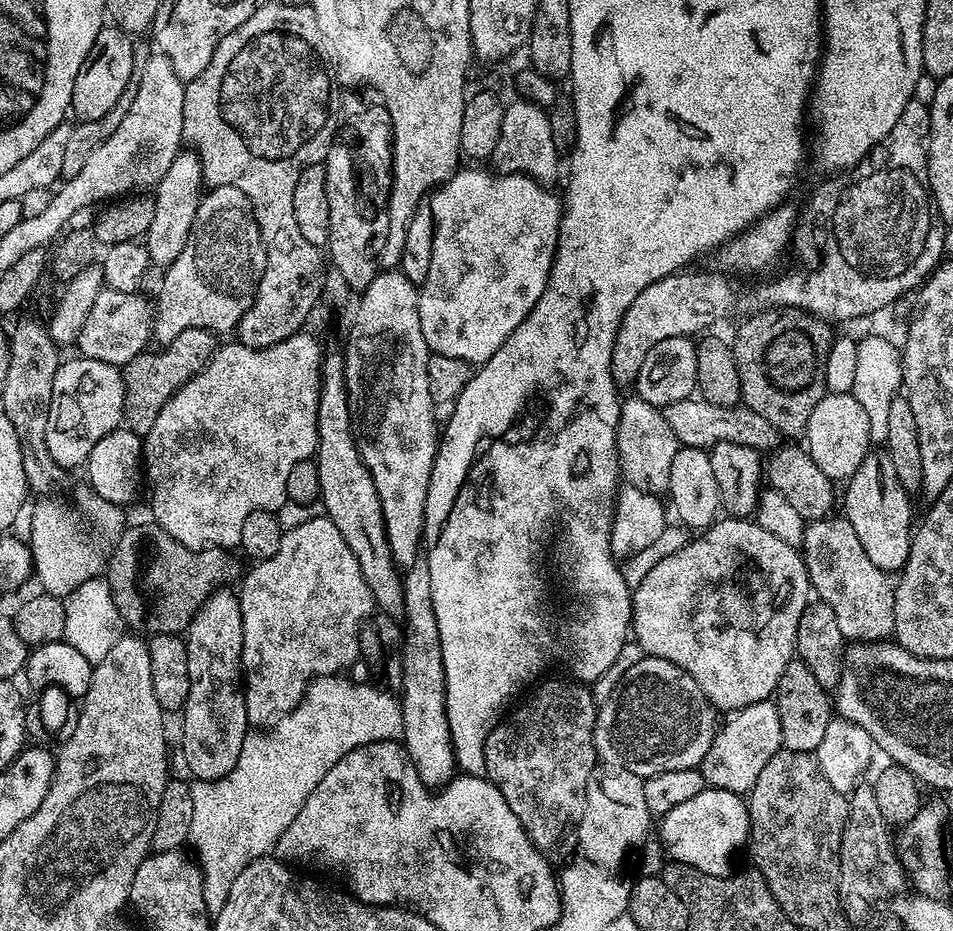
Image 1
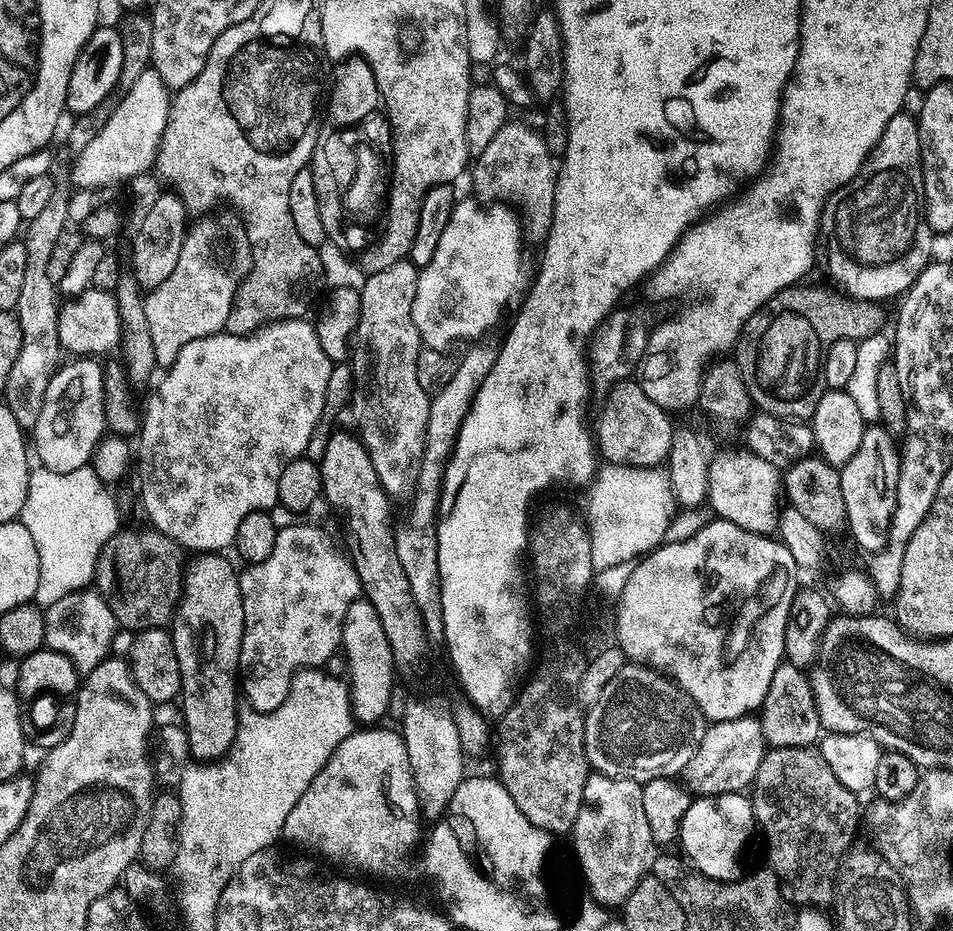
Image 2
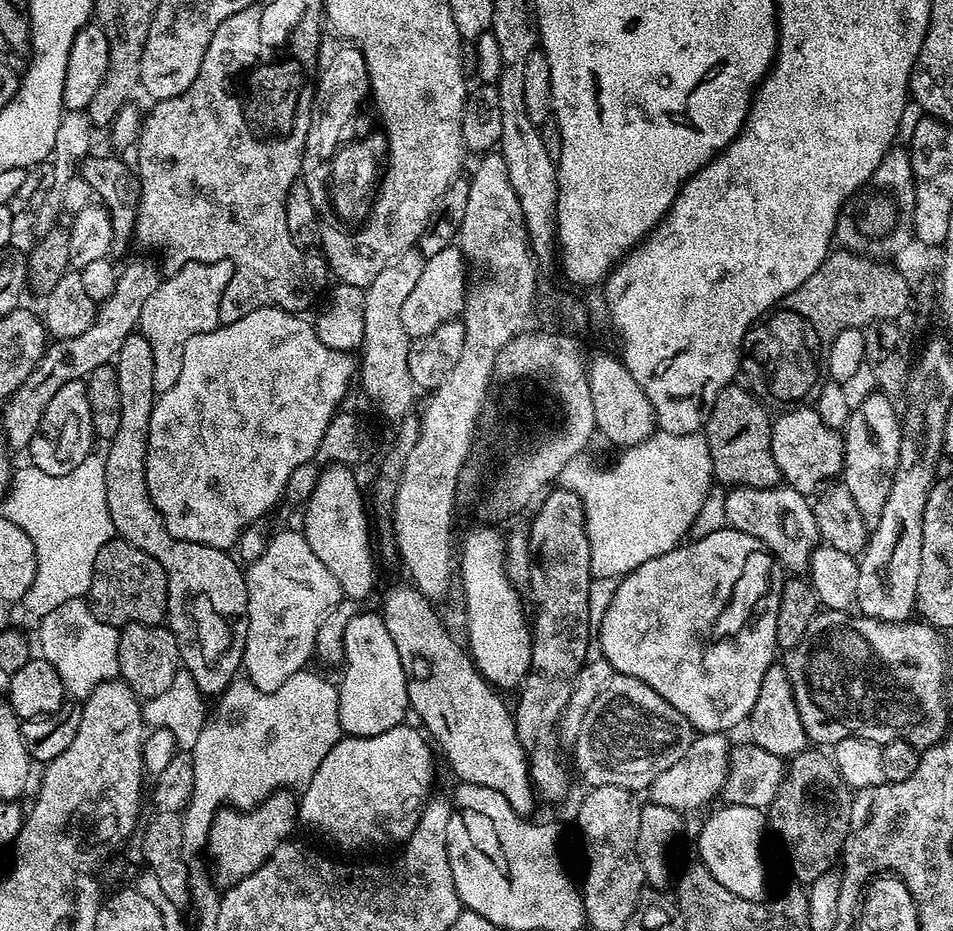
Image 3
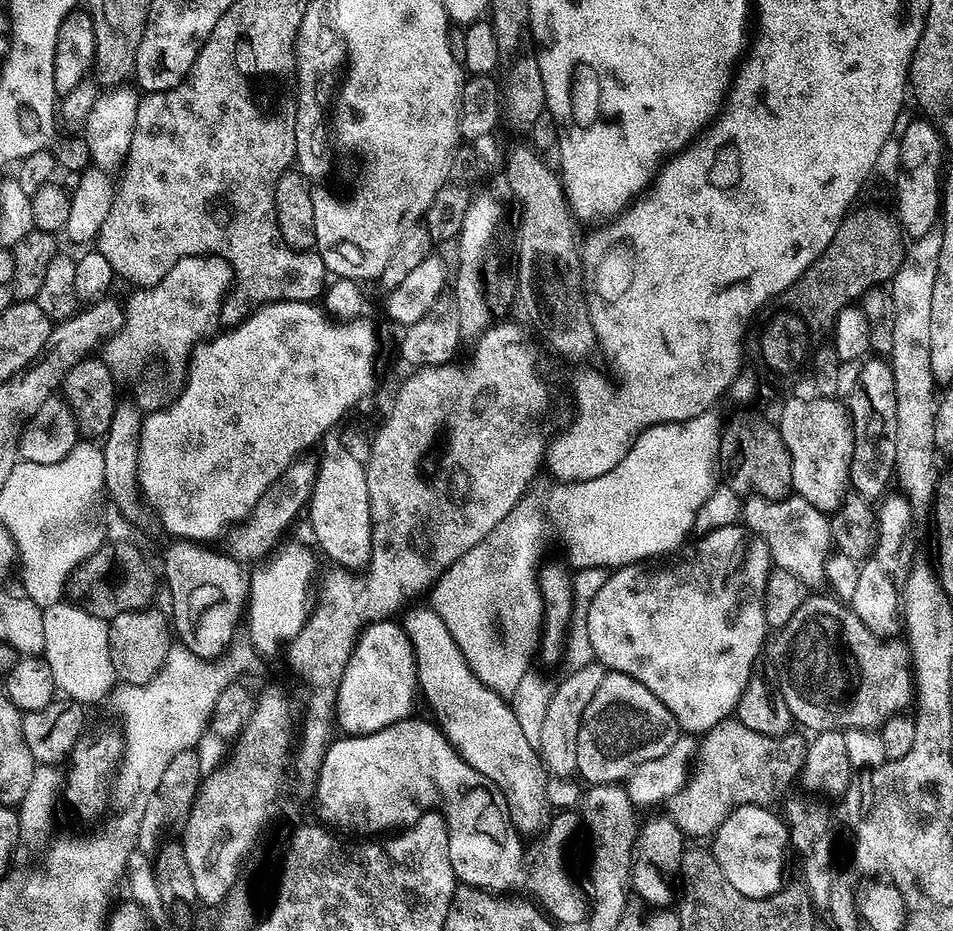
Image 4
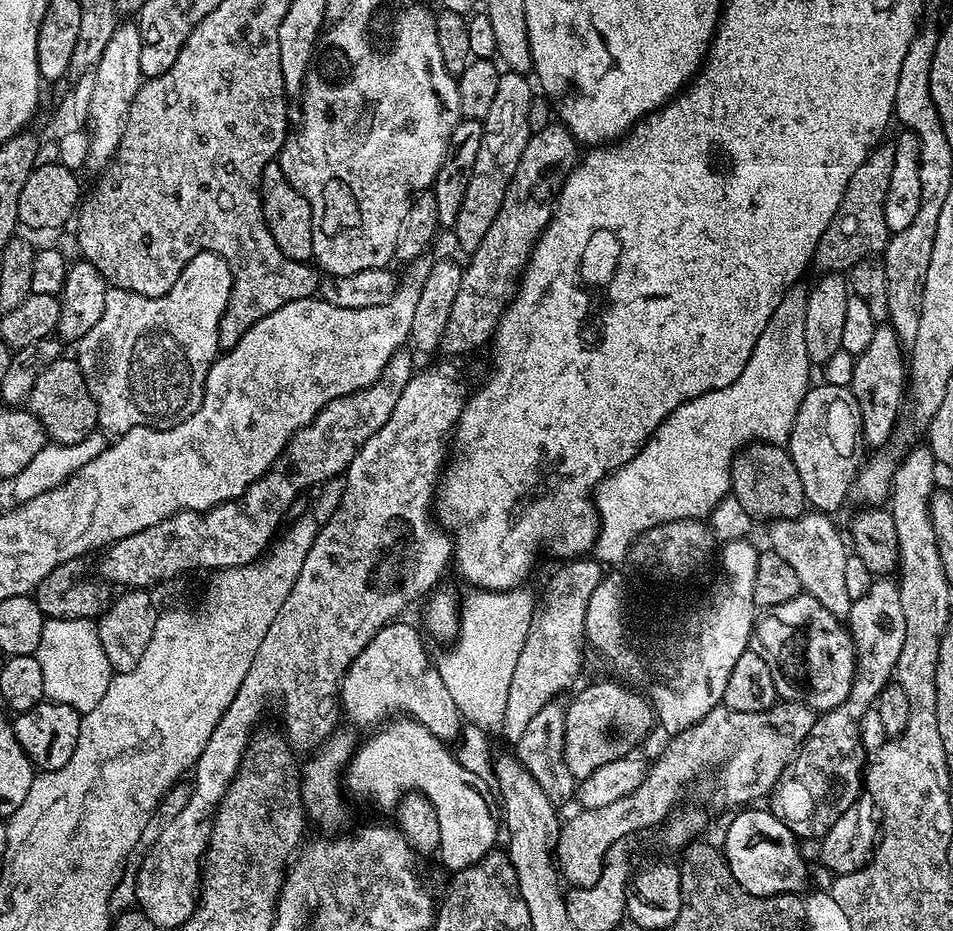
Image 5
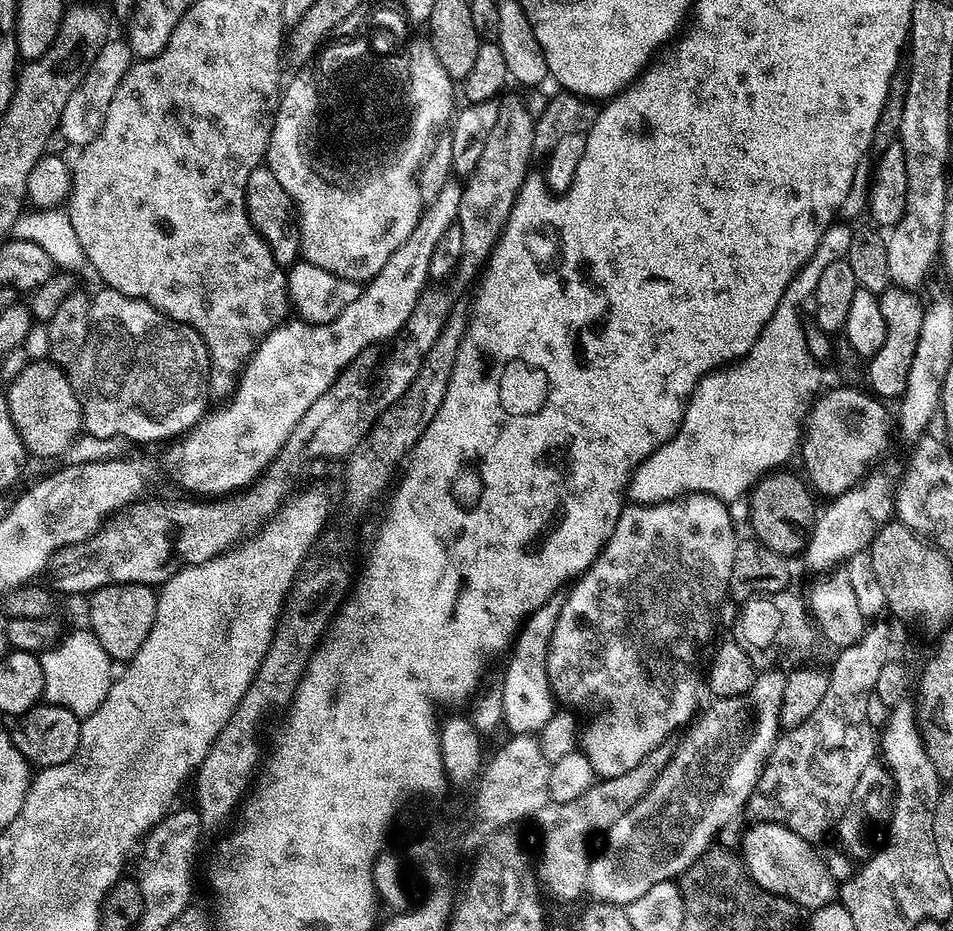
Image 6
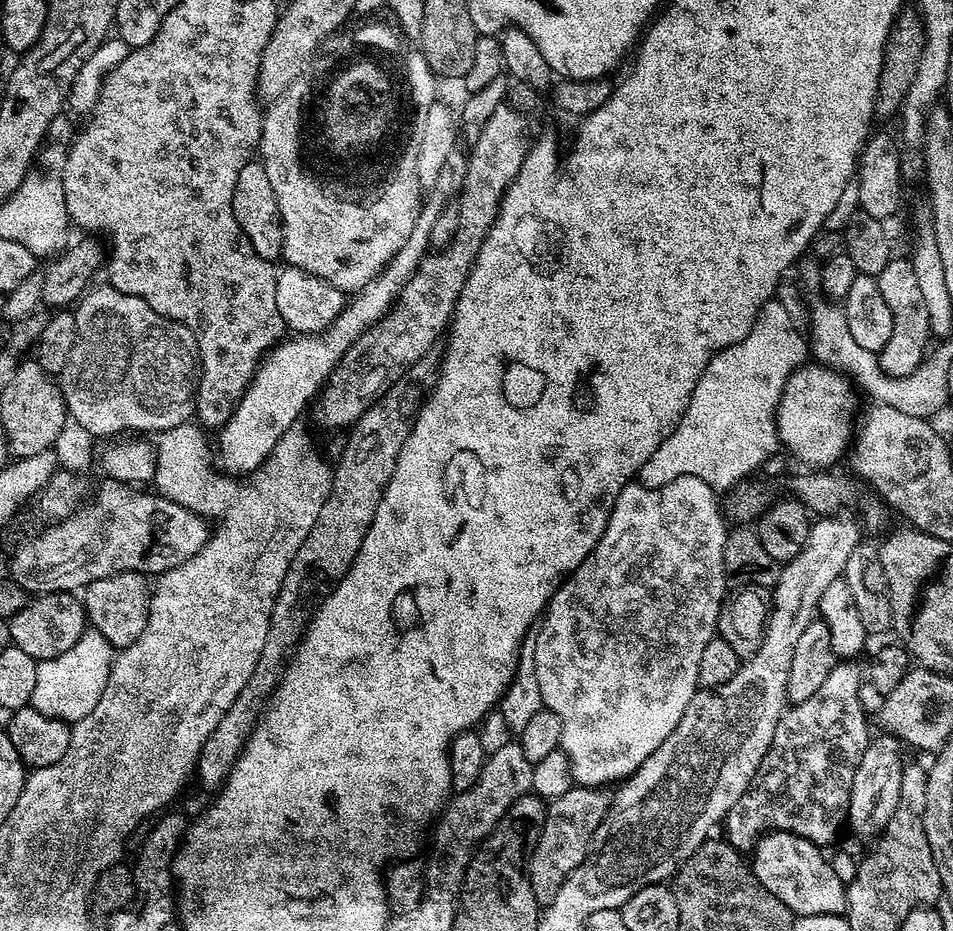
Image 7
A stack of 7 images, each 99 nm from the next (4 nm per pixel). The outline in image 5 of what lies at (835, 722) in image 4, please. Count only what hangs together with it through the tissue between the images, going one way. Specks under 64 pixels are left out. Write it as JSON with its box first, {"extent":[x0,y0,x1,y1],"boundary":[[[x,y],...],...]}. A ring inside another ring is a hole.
{"extent":[754,594,856,714],"boundary":[[[801,594],[793,603],[783,604],[780,608],[761,615],[756,621],[754,640],[757,645],[760,643],[759,651],[776,677],[777,693],[785,701],[805,704],[817,714],[833,712],[839,704],[846,702],[856,673],[856,643],[852,640],[851,631],[846,627],[845,621],[830,614],[830,610],[822,606],[822,602],[810,595]]]}

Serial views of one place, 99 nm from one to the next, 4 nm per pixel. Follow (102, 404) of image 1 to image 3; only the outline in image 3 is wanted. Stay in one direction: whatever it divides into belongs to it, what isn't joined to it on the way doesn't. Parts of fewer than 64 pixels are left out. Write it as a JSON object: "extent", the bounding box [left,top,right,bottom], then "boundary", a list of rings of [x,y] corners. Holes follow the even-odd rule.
{"extent":[30,380,95,474],"boundary":[[[84,380],[66,382],[66,386],[50,398],[50,406],[46,406],[46,414],[42,414],[42,422],[30,445],[31,463],[48,474],[68,474],[81,465],[83,459],[93,455],[92,440],[95,436],[87,383]]]}

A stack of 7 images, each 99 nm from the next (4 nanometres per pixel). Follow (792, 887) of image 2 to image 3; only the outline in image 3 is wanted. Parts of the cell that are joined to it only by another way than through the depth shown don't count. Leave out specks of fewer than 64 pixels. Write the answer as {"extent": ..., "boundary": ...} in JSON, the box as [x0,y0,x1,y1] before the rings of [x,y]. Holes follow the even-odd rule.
{"extent":[766,750,853,886],"boundary":[[[805,750],[787,761],[778,792],[774,794],[772,804],[769,804],[766,809],[766,820],[771,831],[773,828],[780,835],[780,840],[784,843],[785,850],[788,851],[788,864],[792,867],[793,874],[801,880],[797,880],[801,885],[808,886],[819,881],[821,879],[819,876],[835,860],[837,863],[838,857],[843,853],[850,836],[848,823],[852,820],[851,794],[853,795],[848,784],[840,776],[833,757],[827,751]]]}

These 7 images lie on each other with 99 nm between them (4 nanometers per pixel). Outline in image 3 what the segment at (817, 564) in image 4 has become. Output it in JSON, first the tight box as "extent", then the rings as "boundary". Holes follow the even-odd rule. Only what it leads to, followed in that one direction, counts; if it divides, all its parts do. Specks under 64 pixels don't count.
{"extent":[725,486,821,574],"boundary":[[[787,486],[774,488],[733,487],[725,498],[727,527],[758,538],[777,561],[789,568],[789,573],[800,574],[807,569],[812,552],[821,543],[816,516],[809,497]]]}

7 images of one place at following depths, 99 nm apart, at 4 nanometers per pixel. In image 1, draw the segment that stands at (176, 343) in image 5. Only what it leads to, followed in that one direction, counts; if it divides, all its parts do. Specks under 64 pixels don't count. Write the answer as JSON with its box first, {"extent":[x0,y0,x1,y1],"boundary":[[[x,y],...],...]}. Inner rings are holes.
{"extent":[154,186,266,346],"boundary":[[[218,186],[203,193],[196,225],[188,233],[186,246],[174,263],[167,265],[164,281],[160,284],[160,301],[154,304],[154,340],[163,346],[174,342],[182,330],[204,328],[208,332],[231,333],[237,322],[246,314],[254,302],[256,287],[260,284],[262,270],[266,266],[264,243],[260,240],[260,231],[256,215],[252,209],[252,200],[238,190],[238,186]]]}

